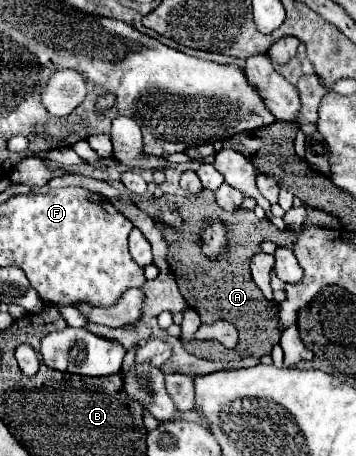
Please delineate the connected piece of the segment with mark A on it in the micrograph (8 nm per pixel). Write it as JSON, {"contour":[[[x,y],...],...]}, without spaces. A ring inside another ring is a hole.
{"contour":[[[202,190],[198,196],[182,196],[182,194],[164,194],[162,198],[150,198],[136,202],[143,211],[161,222],[162,210],[178,210],[182,216],[182,228],[162,226],[164,238],[168,240],[170,252],[170,268],[178,280],[178,288],[186,300],[186,304],[196,310],[202,318],[202,324],[214,324],[216,320],[228,320],[238,330],[238,344],[234,350],[228,350],[220,344],[220,348],[186,348],[190,354],[208,360],[236,360],[242,356],[264,356],[270,354],[272,346],[280,342],[280,330],[276,326],[278,306],[268,302],[260,288],[254,284],[250,274],[250,258],[260,252],[260,244],[264,240],[272,240],[282,244],[286,238],[286,230],[278,230],[270,220],[258,220],[252,210],[224,210],[216,204],[216,194],[210,190]],[[204,218],[220,218],[228,226],[228,252],[218,260],[204,258],[200,250],[200,232]]]}

